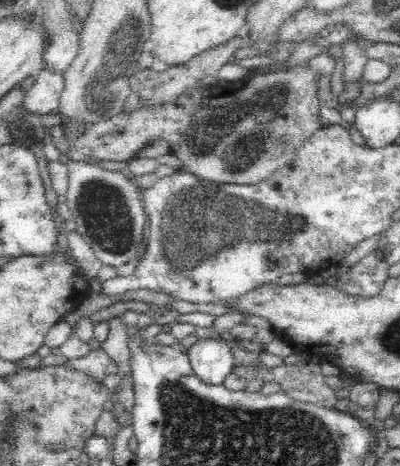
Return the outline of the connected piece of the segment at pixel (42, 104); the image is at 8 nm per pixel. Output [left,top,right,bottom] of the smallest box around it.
[25,69,64,114]

